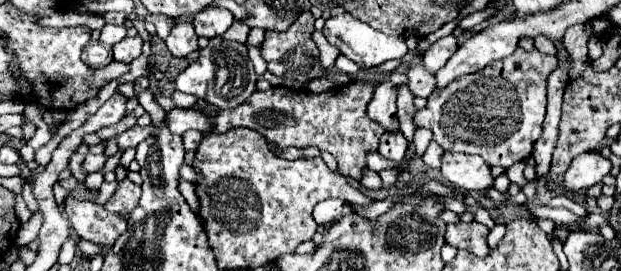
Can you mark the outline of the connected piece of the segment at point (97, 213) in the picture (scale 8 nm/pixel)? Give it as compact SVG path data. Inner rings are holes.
M67 196L65 214L79 238L99 246L113 246L115 240L127 232L127 220L121 214L105 210L97 202L79 202Z

